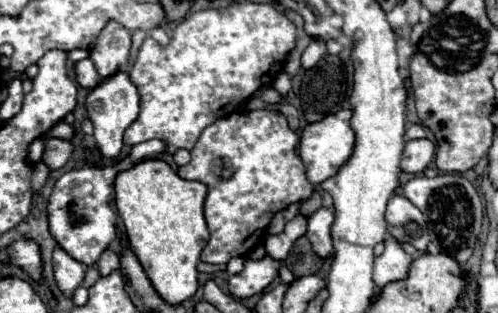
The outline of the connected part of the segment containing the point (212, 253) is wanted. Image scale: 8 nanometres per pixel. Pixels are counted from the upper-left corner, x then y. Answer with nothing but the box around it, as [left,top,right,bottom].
[177,110,313,264]

